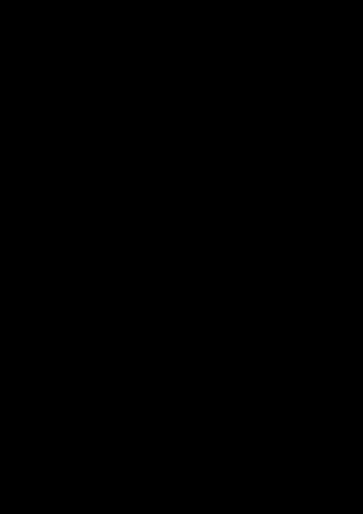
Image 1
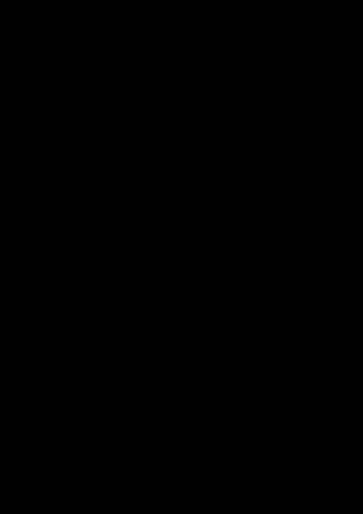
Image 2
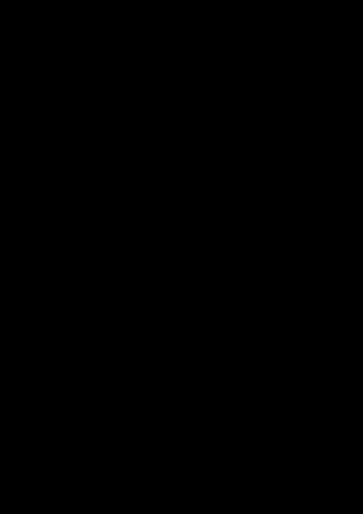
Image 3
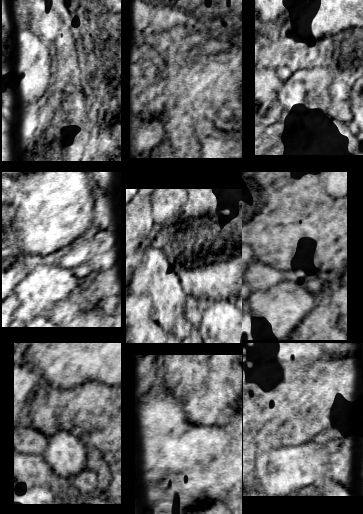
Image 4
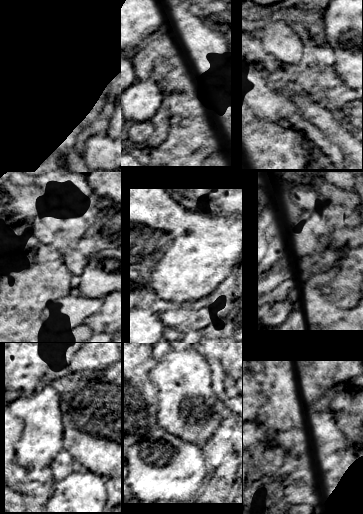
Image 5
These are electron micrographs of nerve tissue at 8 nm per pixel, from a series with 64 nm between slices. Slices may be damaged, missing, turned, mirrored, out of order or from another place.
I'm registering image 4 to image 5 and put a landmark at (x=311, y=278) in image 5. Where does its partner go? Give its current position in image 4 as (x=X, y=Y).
(x=152, y=153)

